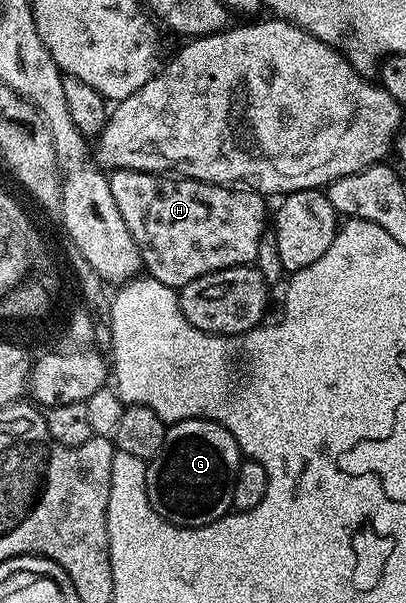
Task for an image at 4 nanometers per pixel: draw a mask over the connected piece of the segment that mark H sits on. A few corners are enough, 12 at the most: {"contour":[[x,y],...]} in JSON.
{"contour":[[115,169],[144,272],[180,290],[253,265],[248,187]]}

